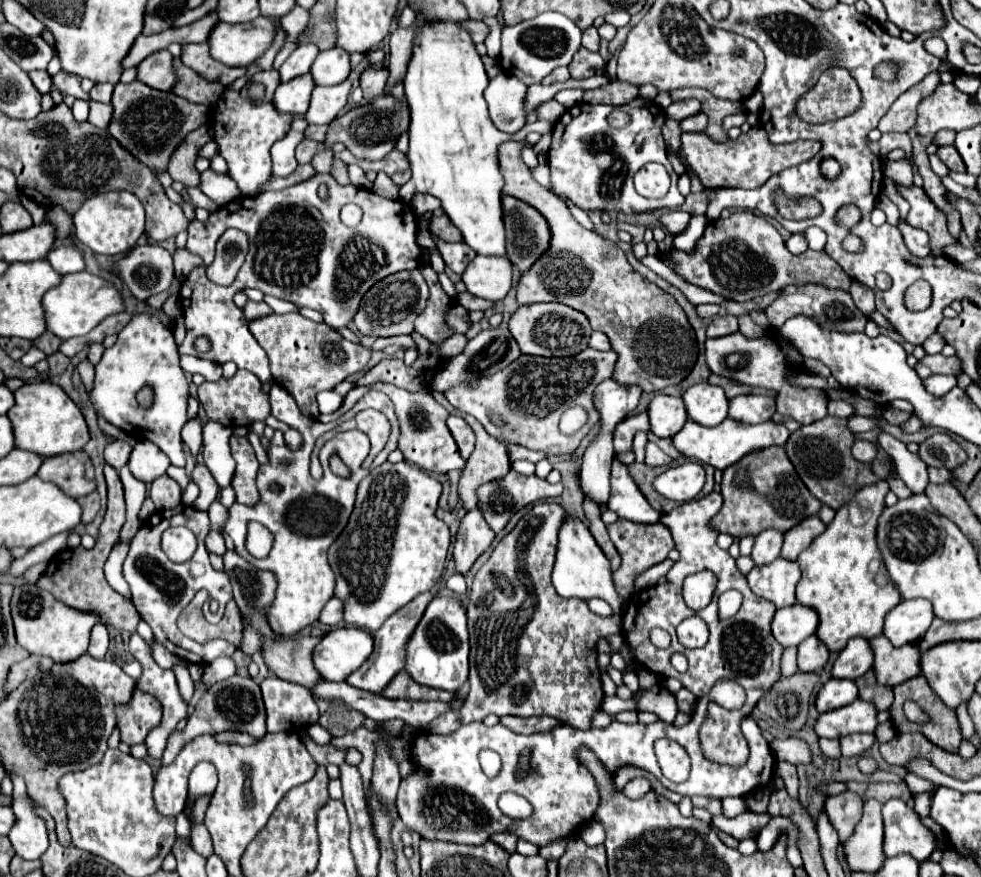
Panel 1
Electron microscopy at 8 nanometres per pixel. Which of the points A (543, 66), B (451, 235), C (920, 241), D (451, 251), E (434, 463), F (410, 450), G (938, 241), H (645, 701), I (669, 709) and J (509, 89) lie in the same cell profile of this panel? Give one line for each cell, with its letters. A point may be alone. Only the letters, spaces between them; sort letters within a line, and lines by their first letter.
A
B
C
D
E F
G
H I
J

